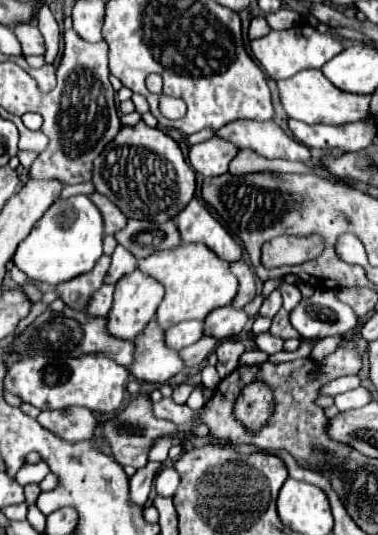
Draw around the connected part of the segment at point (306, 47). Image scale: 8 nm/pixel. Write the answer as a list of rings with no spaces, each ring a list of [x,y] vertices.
[[[296,24],[288,30],[272,30],[268,36],[252,40],[250,50],[272,80],[284,80],[306,68],[322,68],[330,58],[342,52],[342,44],[332,34],[320,34],[306,24]]]

